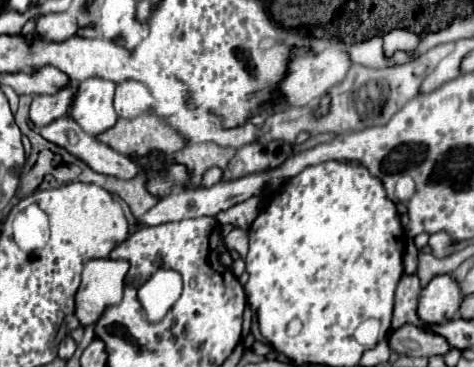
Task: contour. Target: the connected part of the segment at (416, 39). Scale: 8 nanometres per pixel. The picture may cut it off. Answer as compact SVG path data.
M409 27L393 29L393 31L385 33L383 35L383 51L385 51L385 57L395 55L397 51L415 53L417 47L419 47L419 43L423 41L423 37L425 37L425 33L415 33Z

